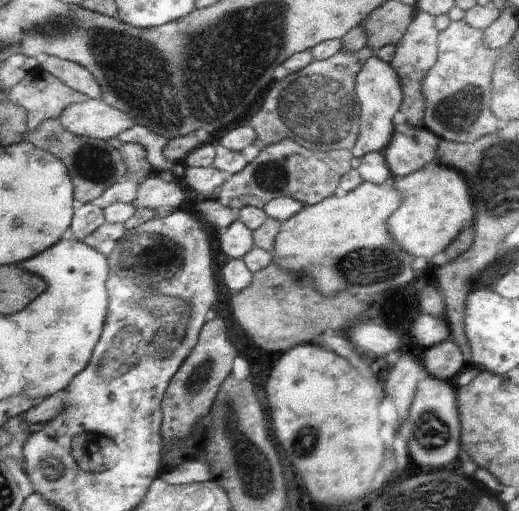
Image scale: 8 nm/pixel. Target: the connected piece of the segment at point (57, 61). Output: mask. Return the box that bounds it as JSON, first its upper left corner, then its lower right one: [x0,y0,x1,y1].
[39,55,103,100]

